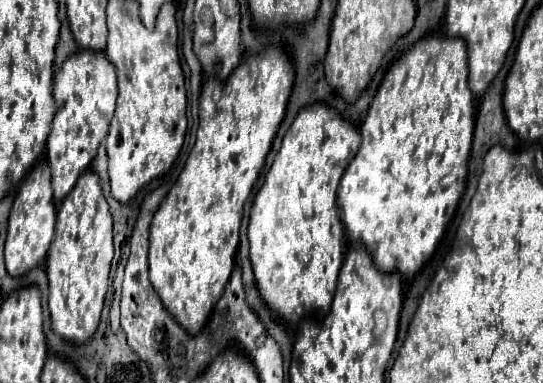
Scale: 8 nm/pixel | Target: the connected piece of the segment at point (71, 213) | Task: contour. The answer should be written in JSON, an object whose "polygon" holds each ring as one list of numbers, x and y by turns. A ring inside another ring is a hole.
{"polygon":[[85,171,73,191,63,199,55,237,47,253,47,279,49,279,49,311,51,325,57,335,67,341,85,343,97,329,107,293,107,279,113,261,113,235,111,213,101,191,101,181,95,171]]}

